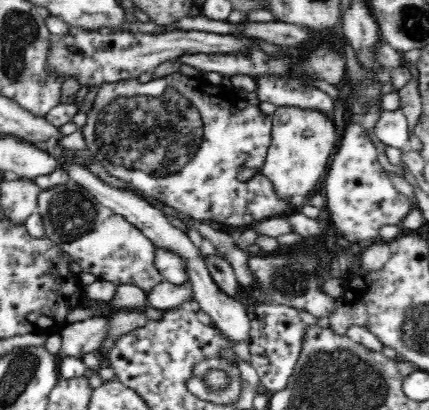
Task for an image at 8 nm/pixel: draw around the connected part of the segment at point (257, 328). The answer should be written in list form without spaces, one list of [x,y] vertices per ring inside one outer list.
[[[260,304],[254,309],[255,318],[250,320],[248,346],[250,365],[256,370],[261,385],[269,393],[282,391],[294,373],[304,337],[306,325],[302,322],[298,310],[282,304]]]

